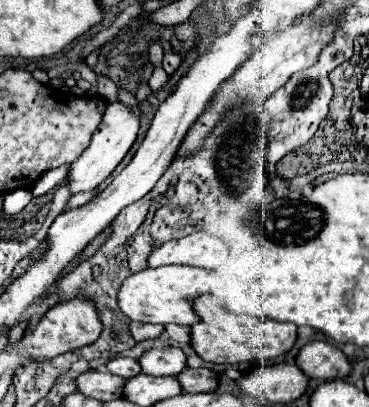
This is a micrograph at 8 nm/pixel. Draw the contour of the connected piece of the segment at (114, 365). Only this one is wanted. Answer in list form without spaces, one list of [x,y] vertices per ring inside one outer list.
[[[116,356],[116,358],[108,360],[106,368],[108,368],[112,374],[122,376],[122,378],[126,378],[126,380],[130,380],[130,378],[134,378],[134,376],[138,376],[138,374],[142,372],[138,360],[134,360],[134,358],[124,358],[124,356]]]

